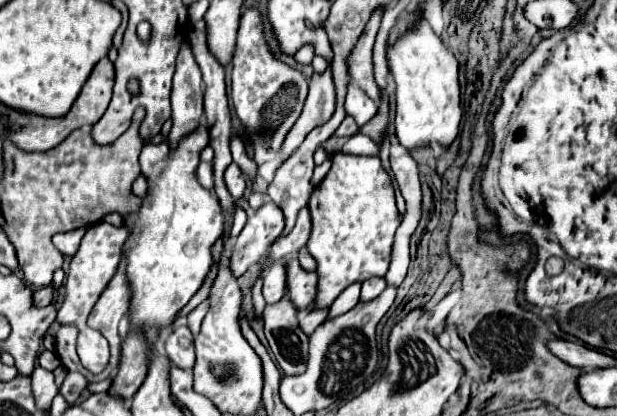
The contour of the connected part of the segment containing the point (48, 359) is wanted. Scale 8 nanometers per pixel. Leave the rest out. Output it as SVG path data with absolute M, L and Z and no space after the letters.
M43 351L39 355L39 365L45 367L45 369L49 369L49 371L53 371L59 365L59 357L53 351Z

